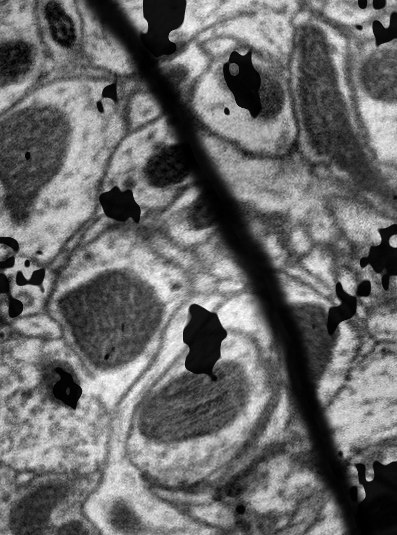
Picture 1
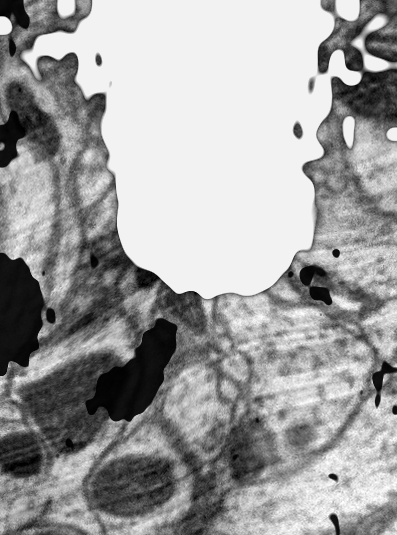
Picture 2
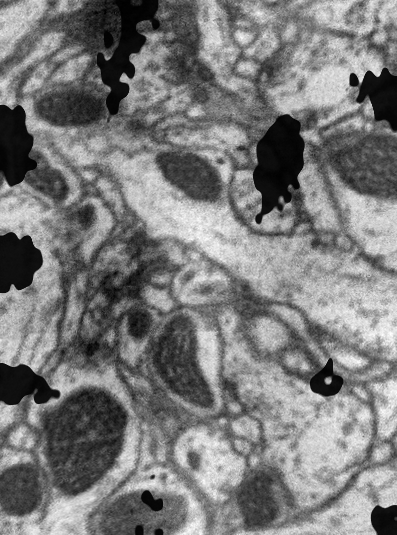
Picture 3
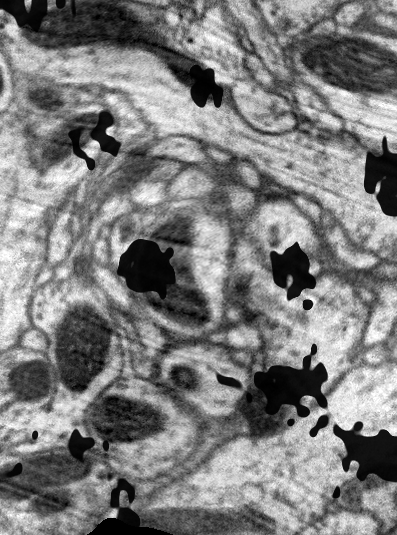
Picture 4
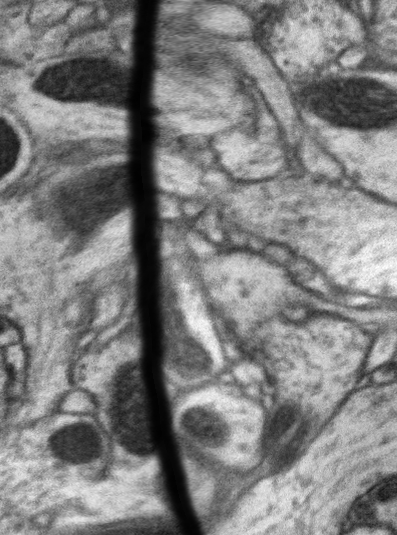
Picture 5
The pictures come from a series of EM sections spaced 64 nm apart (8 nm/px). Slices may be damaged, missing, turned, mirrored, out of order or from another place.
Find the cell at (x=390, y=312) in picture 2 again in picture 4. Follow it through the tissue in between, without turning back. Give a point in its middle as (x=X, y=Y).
(x=389, y=303)

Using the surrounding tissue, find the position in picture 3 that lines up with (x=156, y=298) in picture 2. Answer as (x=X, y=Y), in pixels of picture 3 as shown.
(x=147, y=353)

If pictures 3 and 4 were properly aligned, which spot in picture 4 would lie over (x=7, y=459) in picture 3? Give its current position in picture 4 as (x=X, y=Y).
(x=19, y=356)

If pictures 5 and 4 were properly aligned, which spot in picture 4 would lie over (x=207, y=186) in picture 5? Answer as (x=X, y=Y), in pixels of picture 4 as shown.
(x=235, y=135)

